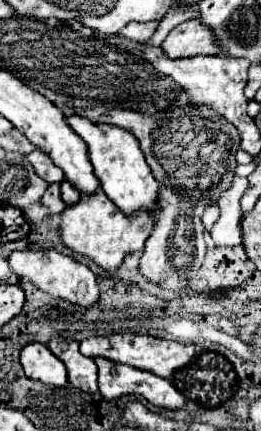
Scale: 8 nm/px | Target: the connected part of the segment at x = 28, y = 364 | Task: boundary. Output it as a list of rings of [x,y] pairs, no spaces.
[[[25,344],[21,350],[21,366],[25,370],[25,376],[31,380],[53,386],[67,386],[65,366],[47,350],[45,344]]]

